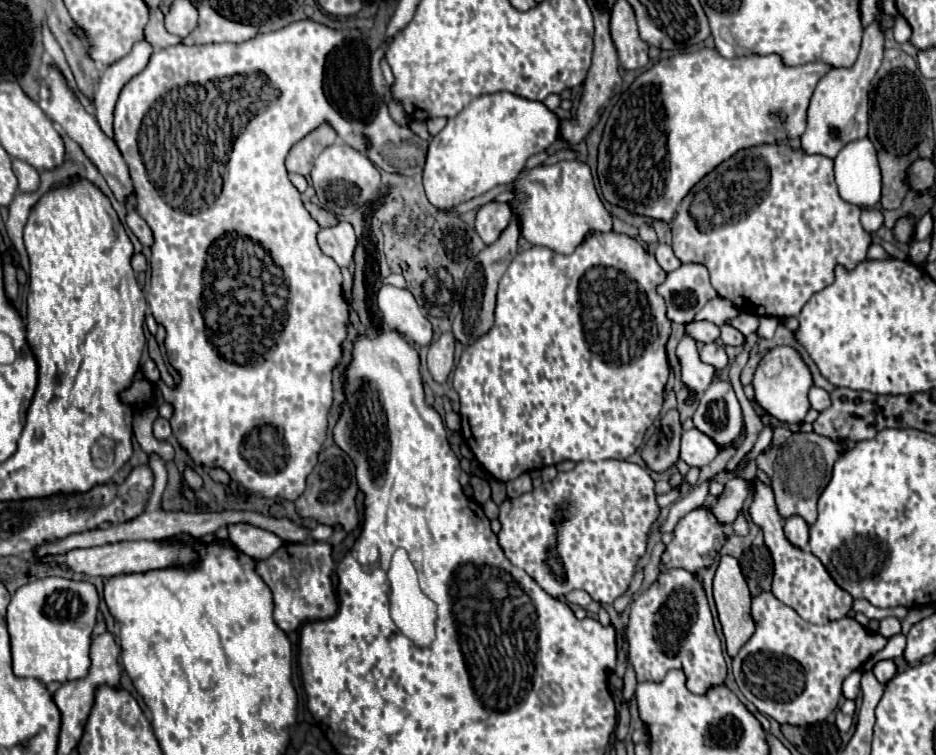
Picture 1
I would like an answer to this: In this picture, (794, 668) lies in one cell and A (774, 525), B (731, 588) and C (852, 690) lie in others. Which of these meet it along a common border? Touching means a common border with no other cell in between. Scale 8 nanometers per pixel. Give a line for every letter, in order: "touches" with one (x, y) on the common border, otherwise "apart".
A: touches (800, 615)
B: touches (751, 635)
C: touches (844, 679)

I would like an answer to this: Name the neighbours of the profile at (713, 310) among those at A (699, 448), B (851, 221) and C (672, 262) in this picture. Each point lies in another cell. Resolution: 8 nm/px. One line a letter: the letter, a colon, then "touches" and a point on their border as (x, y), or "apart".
A: apart
B: touches (731, 302)
C: apart

